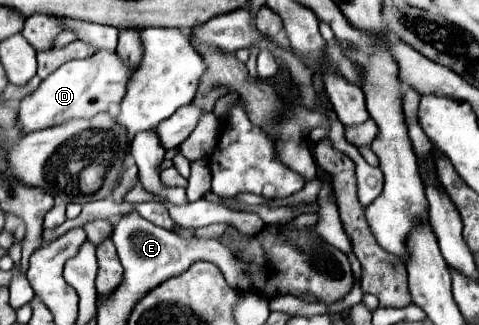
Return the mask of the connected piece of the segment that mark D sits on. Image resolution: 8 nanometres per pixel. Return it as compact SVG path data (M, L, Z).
M95 52L83 60L71 60L59 70L49 74L35 92L25 96L19 104L17 124L21 134L51 128L73 118L91 118L99 112L107 112L113 104L119 104L125 96L127 82L131 80L133 70L119 60L115 52Z

